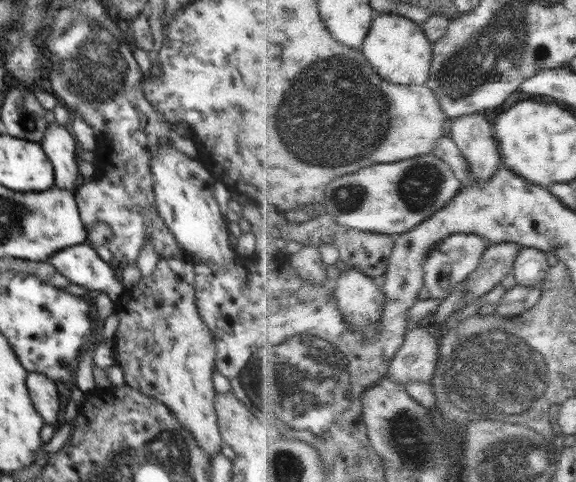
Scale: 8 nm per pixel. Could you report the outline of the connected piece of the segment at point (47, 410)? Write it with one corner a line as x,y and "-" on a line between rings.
28,372
26,386
35,406
45,424
57,421
61,411
61,399
55,380
37,372

